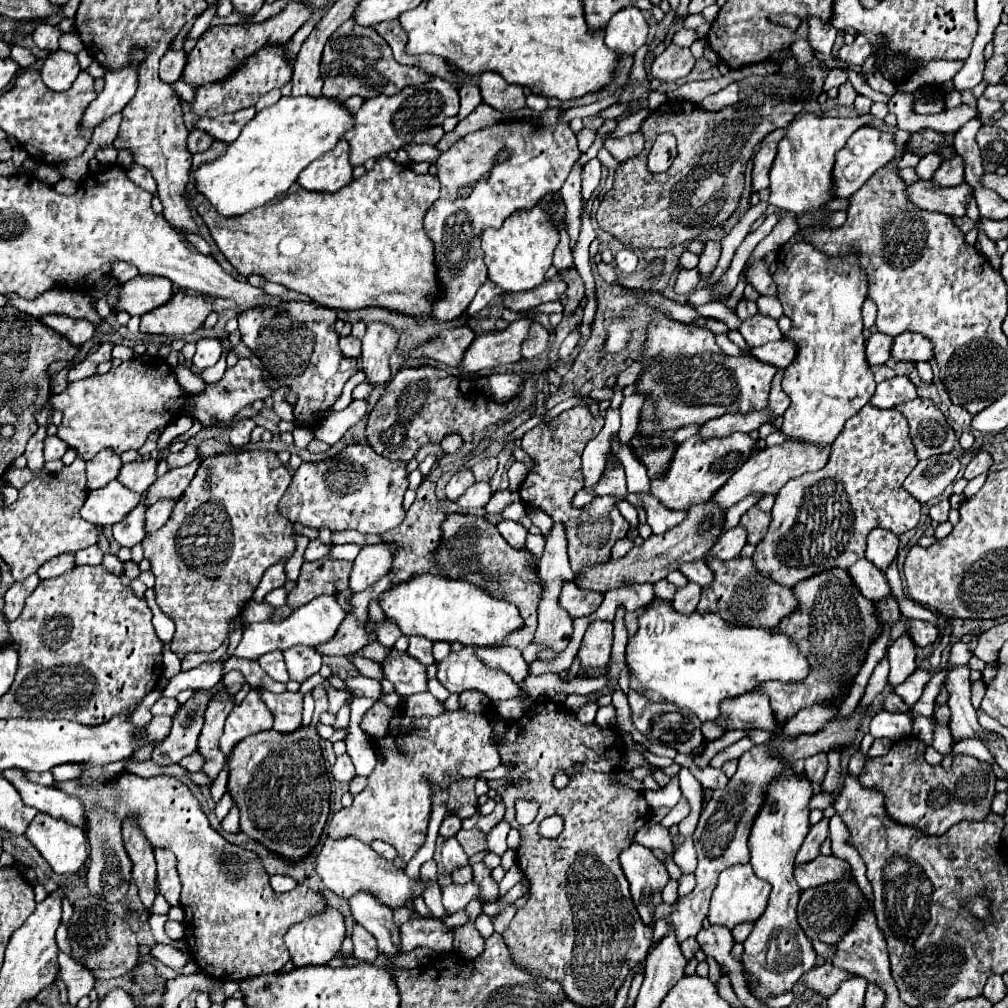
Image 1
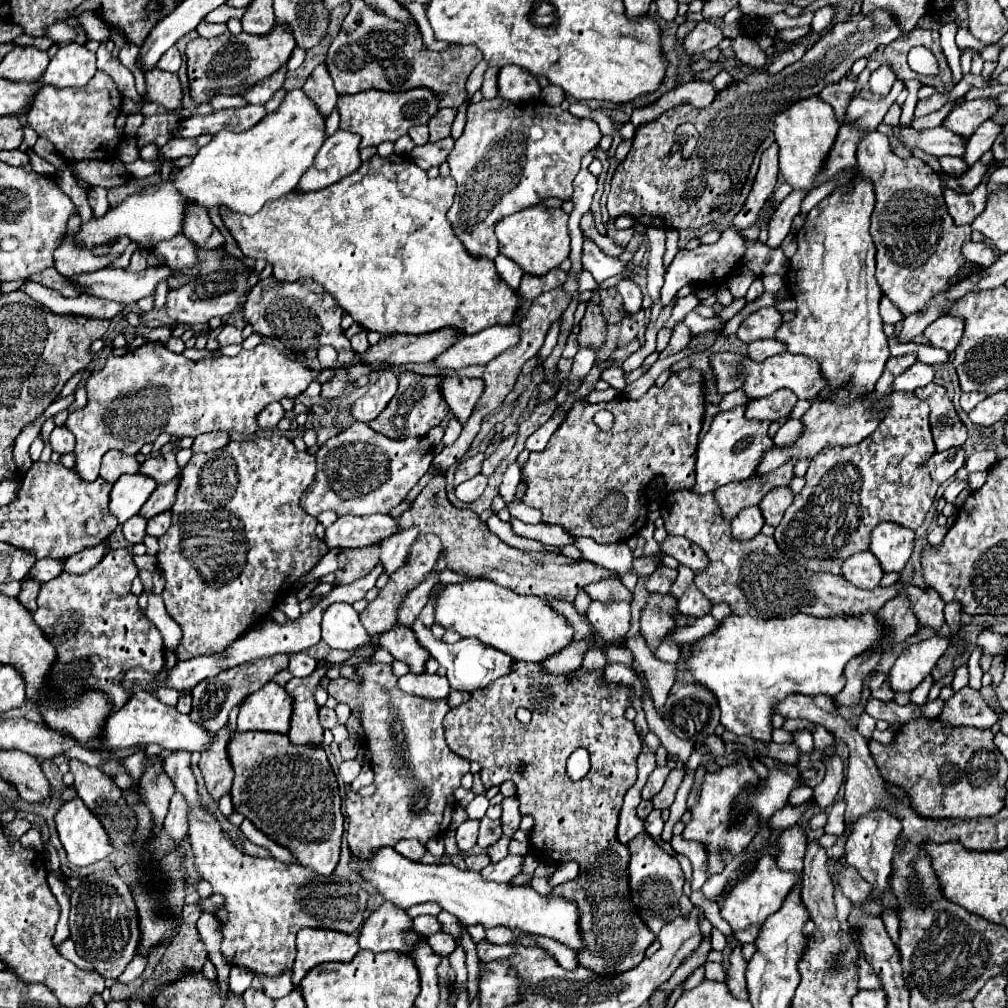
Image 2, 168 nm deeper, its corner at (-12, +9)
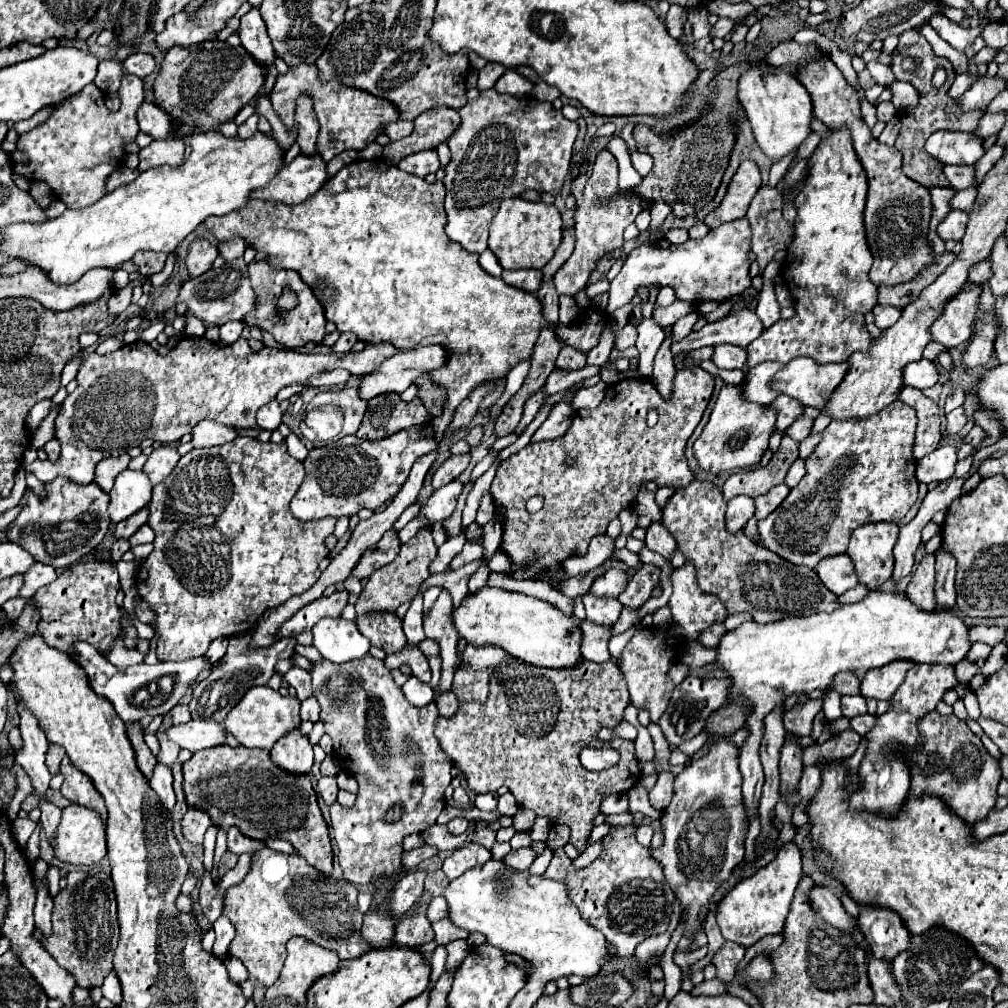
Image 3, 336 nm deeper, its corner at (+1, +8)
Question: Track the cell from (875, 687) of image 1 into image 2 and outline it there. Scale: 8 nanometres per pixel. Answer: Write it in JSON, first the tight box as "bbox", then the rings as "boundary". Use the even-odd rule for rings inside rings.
{"bbox":[812,755,844,811],"boundary":[[[836,755],[830,757],[830,759],[826,759],[824,765],[826,765],[826,775],[824,775],[822,783],[814,787],[814,795],[812,795],[814,803],[816,803],[822,811],[834,803],[834,799],[836,799],[836,795],[838,795],[838,789],[840,789],[840,785],[842,785],[842,773],[844,773],[842,761],[840,761]]]}

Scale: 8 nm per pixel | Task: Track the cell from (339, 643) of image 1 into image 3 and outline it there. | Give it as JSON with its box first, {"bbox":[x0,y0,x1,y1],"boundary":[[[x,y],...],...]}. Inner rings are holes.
{"bbox":[355,530,437,618],"boundary":[[[419,530],[407,544],[401,544],[401,550],[395,556],[395,560],[391,564],[381,566],[377,572],[369,576],[369,582],[359,594],[359,600],[355,604],[357,618],[371,612],[395,612],[401,604],[409,602],[419,592],[419,586],[429,578],[427,568],[435,560],[435,556],[437,556],[437,548],[433,544],[431,530]]]}

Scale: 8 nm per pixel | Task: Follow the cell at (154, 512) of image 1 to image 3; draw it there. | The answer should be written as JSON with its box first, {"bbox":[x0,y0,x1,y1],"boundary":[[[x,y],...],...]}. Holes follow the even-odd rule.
{"bbox":[129,524,155,546],"boundary":[[[143,524],[143,526],[129,538],[131,546],[135,546],[135,544],[147,544],[147,542],[153,542],[153,540],[155,540],[155,532],[153,532],[153,528],[149,528],[149,524]]]}

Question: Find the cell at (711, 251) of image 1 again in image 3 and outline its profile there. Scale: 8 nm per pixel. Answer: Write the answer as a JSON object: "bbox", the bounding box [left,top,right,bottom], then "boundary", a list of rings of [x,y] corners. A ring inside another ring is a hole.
{"bbox":[665,228,689,246],"boundary":[[[673,228],[673,230],[669,230],[669,232],[665,234],[665,238],[667,238],[671,244],[679,246],[679,244],[685,244],[685,242],[689,240],[689,234],[687,234],[687,230],[681,230],[681,228]]]}

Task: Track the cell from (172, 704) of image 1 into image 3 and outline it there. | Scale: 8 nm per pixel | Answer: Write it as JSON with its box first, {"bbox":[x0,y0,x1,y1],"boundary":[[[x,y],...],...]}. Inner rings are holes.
{"bbox":[169,704,191,724],"boundary":[[[179,704],[179,706],[171,708],[169,716],[171,716],[171,720],[173,720],[175,724],[177,724],[177,722],[187,722],[187,720],[191,720],[191,716],[189,716],[189,708],[187,708],[185,704]]]}

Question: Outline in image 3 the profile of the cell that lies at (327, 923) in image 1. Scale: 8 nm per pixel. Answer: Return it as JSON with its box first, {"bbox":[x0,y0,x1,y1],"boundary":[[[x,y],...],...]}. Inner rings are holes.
{"bbox":[263,938,339,1004],"boundary":[[[291,938],[287,942],[287,960],[279,980],[267,988],[263,1004],[273,1002],[279,996],[289,996],[299,1004],[305,1004],[307,988],[325,974],[337,970],[339,956],[327,948],[319,948],[315,942],[305,938]]]}

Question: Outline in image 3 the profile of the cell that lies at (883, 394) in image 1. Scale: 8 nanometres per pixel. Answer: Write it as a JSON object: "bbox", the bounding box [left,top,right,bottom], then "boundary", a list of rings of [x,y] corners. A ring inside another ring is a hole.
{"bbox":[903,358,939,390],"boundary":[[[921,358],[919,362],[911,362],[903,368],[903,384],[919,388],[919,390],[933,386],[937,382],[937,376],[939,376],[939,372],[937,372],[935,364],[925,358]]]}

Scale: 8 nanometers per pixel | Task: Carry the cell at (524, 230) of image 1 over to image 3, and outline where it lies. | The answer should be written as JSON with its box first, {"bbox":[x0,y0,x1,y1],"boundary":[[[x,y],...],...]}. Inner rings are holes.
{"bbox":[489,198,561,270],"boundary":[[[523,198],[503,200],[489,228],[489,250],[497,256],[505,270],[543,268],[561,244],[561,214],[555,206],[543,202],[527,202]]]}

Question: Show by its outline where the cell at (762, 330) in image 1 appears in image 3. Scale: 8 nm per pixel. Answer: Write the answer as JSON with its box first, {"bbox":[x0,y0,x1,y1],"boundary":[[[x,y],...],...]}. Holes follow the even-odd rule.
{"bbox":[671,308,763,354],"boundary":[[[749,308],[729,314],[717,322],[703,326],[699,332],[691,332],[681,342],[671,344],[671,352],[677,354],[681,350],[695,350],[701,346],[717,346],[717,344],[739,344],[747,348],[759,334],[763,332],[763,324],[757,314]]]}

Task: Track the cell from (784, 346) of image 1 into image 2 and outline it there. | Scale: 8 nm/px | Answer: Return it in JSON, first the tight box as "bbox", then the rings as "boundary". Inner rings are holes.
{"bbox":[748,339,786,361],"boundary":[[[762,339],[756,343],[748,343],[748,357],[752,361],[764,361],[764,359],[778,355],[778,353],[784,353],[784,351],[786,351],[784,343],[780,343],[776,339]]]}

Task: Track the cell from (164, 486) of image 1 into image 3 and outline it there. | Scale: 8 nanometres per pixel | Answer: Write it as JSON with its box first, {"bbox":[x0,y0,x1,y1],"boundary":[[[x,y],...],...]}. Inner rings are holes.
{"bbox":[115,508,149,538],"boundary":[[[141,508],[139,512],[135,512],[133,516],[129,516],[127,520],[119,522],[115,526],[115,538],[129,538],[141,524],[145,524],[149,520],[149,508]]]}

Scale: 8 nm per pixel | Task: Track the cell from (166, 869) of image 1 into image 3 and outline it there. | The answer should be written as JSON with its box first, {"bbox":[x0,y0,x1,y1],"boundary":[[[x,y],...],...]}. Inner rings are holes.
{"bbox":[151,764,175,812],"boundary":[[[157,764],[153,778],[151,778],[151,788],[157,792],[157,796],[161,798],[161,804],[167,812],[173,810],[175,806],[175,792],[173,792],[173,776],[169,768],[163,768],[163,764]]]}

